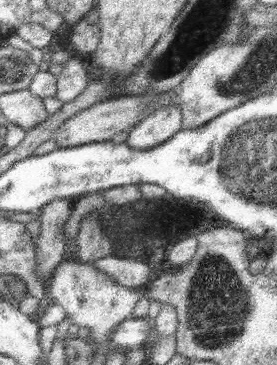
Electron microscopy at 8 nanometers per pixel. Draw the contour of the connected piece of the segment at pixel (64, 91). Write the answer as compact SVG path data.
M73 51L72 56L69 57L65 64L64 71L57 75L58 94L56 97L63 104L78 98L89 85L88 78L91 78L88 76L86 66L84 66L84 55Z

